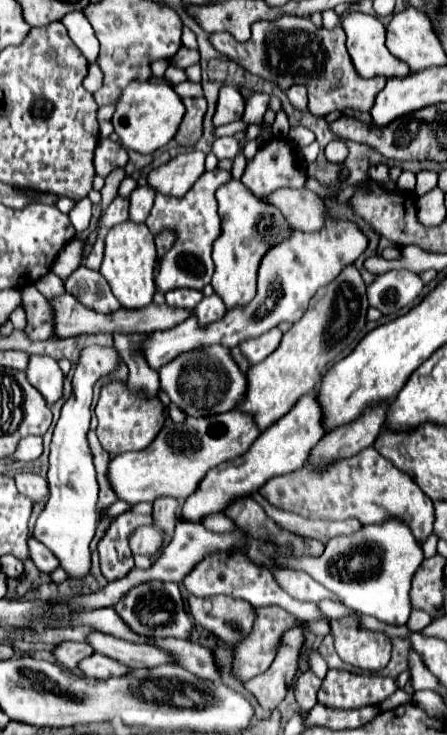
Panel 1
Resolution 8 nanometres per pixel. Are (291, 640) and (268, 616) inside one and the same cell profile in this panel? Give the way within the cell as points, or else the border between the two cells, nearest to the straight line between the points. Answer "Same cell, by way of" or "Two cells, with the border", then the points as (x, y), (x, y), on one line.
Two cells, with the border (244, 682), (248, 682), (250, 679), (265, 673), (270, 668), (272, 661), (275, 659), (281, 636), (286, 631), (299, 626), (304, 628)

